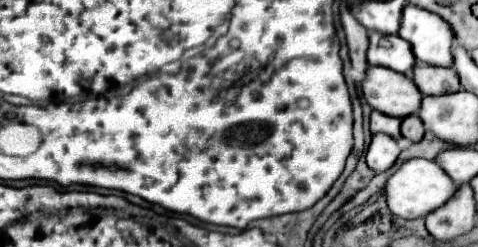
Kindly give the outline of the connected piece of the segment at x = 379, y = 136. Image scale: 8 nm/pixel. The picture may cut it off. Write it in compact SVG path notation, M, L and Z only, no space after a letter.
M374 133L372 143L368 145L368 151L366 151L366 163L370 169L380 173L394 165L398 153L400 153L400 147L394 137L388 137L386 133Z

